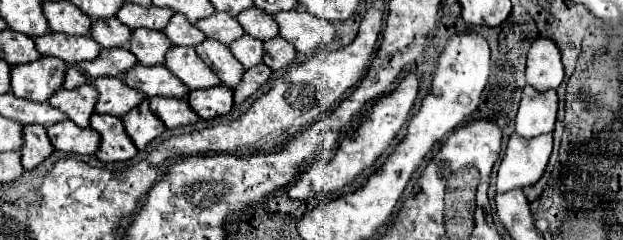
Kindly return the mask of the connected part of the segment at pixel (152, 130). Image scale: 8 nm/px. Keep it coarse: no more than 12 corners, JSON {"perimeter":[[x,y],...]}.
{"perimeter":[[148,99],[120,119],[140,151],[166,131]]}

